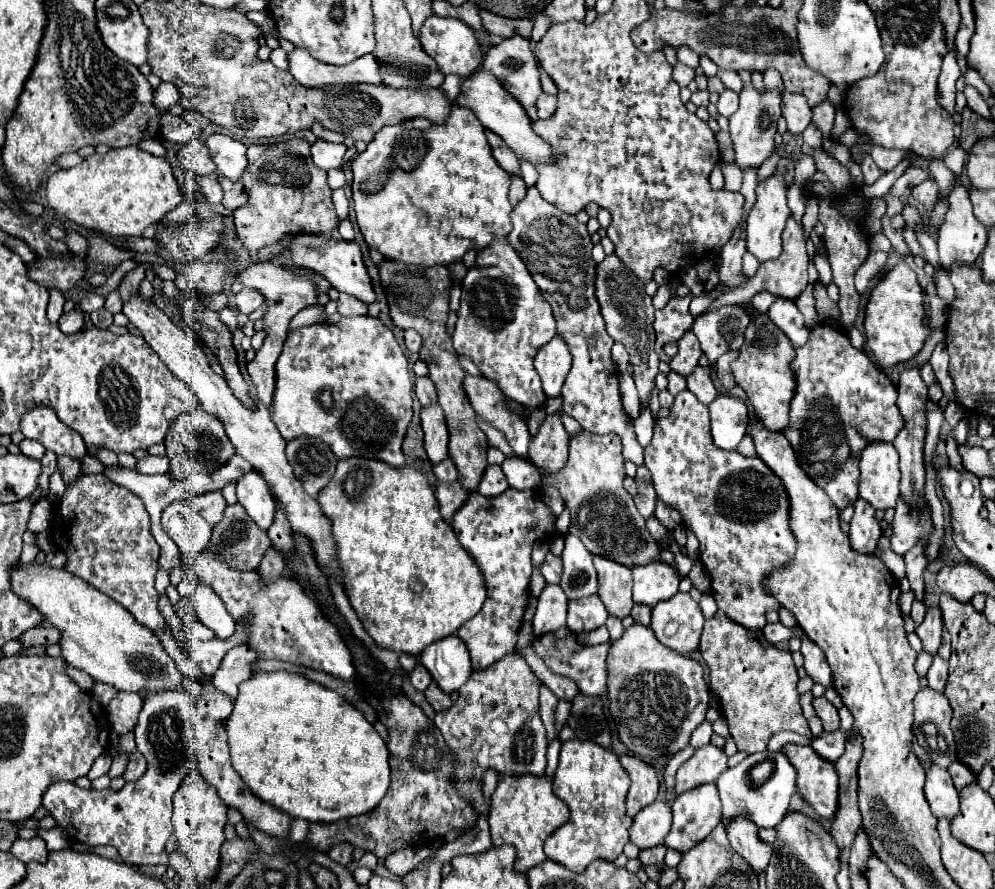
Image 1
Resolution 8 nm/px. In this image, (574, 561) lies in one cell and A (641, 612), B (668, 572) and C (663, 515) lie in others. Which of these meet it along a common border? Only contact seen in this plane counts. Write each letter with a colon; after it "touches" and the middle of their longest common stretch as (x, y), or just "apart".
A: apart
B: apart
C: apart

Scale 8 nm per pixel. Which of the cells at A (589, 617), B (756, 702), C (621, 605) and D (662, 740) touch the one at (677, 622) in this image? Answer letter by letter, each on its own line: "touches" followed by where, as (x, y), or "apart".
A: apart
B: touches (701, 632)
C: apart
D: touches (662, 643)

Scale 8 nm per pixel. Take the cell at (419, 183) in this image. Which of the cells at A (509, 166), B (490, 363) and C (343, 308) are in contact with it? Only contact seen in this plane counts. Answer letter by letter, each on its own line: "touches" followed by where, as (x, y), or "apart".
A: touches (494, 157)
B: touches (491, 242)
C: apart

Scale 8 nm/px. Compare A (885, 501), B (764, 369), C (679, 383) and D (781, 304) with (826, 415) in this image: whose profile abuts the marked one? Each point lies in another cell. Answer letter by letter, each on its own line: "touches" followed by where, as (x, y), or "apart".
A: touches (859, 459)
B: touches (794, 390)
C: apart
D: touches (807, 341)

